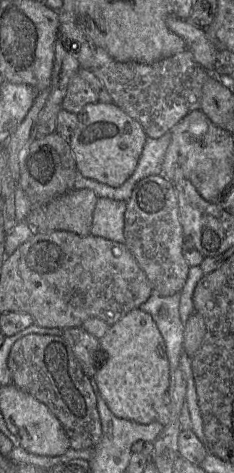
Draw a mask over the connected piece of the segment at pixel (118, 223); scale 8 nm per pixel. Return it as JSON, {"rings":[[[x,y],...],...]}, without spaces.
{"rings":[[[98,198],[90,234],[113,242],[124,243],[124,215],[126,201]]]}

